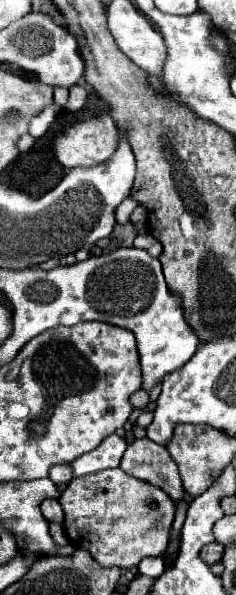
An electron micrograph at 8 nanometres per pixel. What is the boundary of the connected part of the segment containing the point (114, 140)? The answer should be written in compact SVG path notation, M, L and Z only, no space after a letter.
M101 115L65 129L55 139L55 157L63 167L95 167L111 159L117 145L119 145L119 129L115 127L109 115Z

